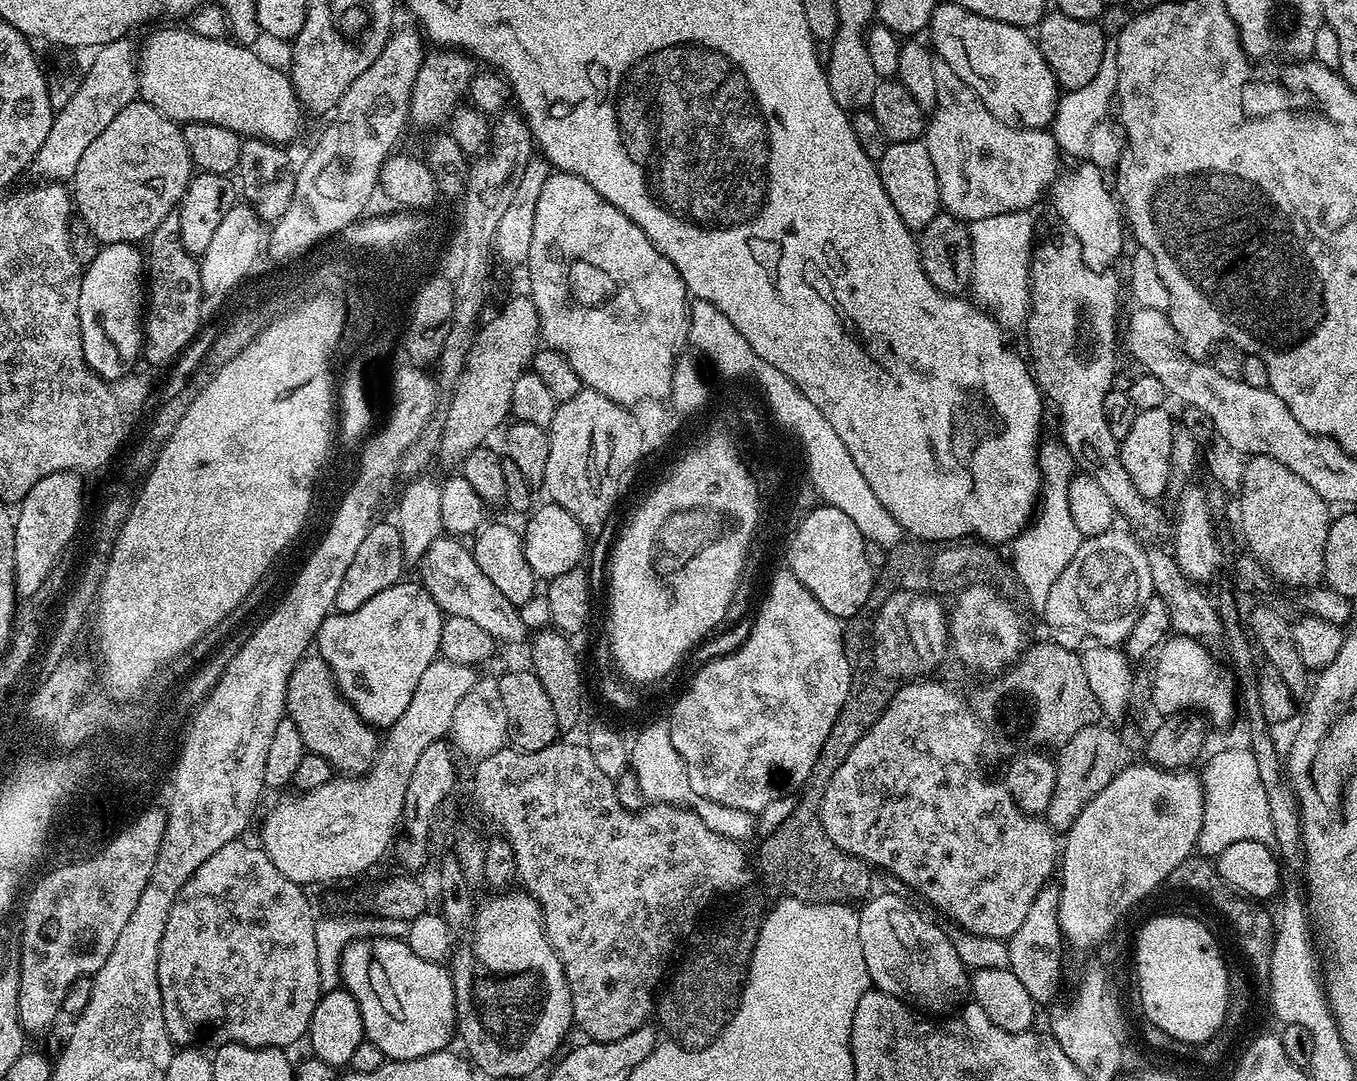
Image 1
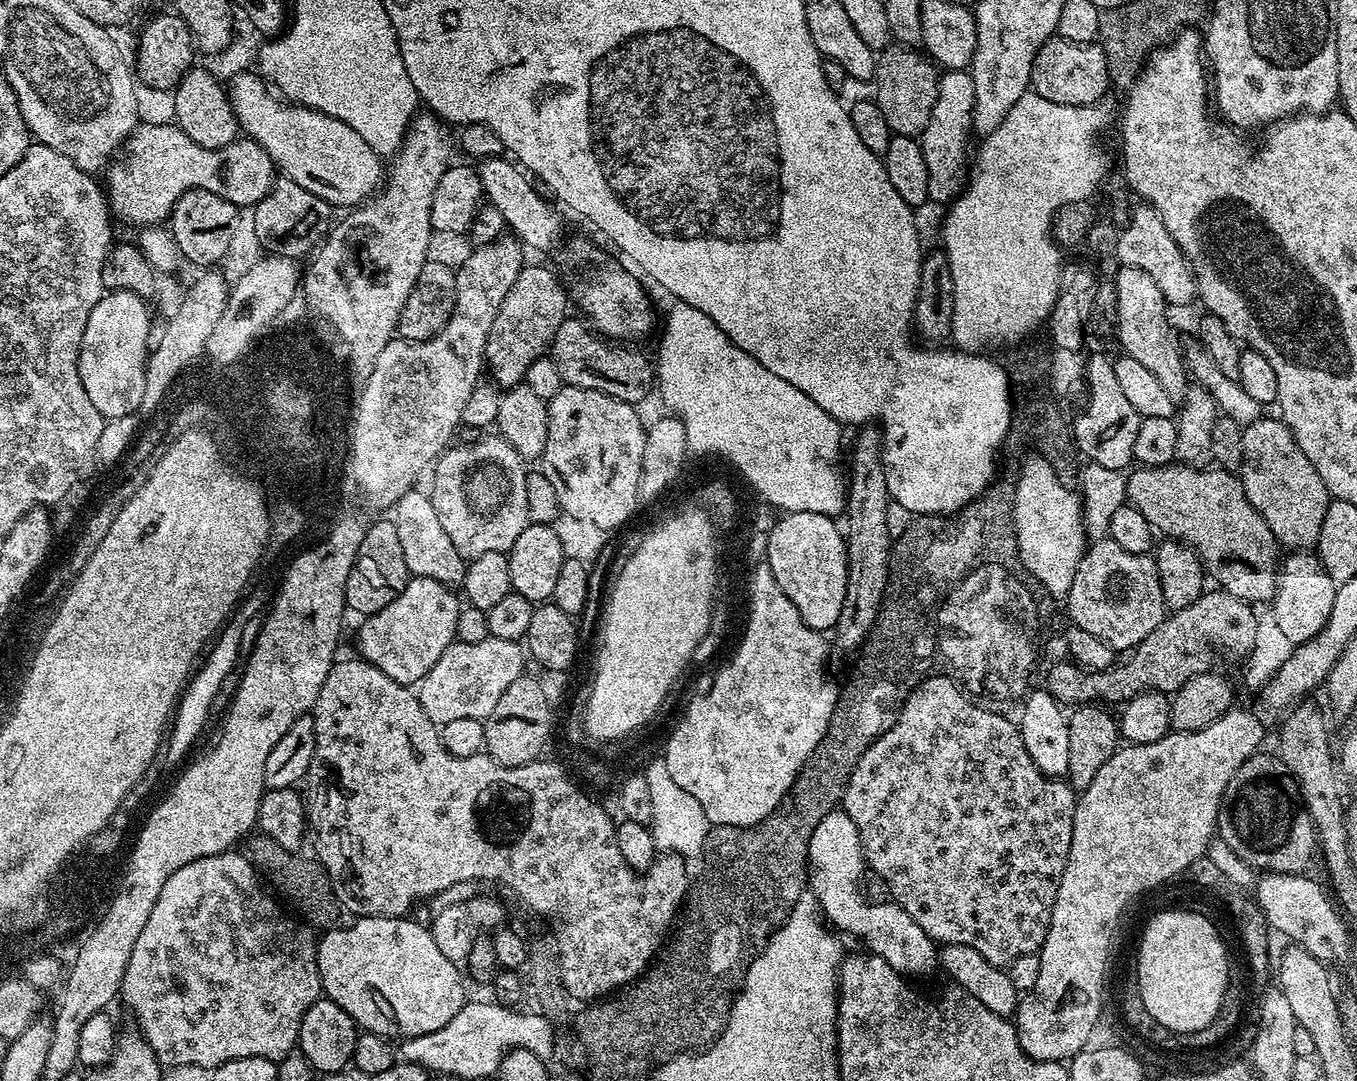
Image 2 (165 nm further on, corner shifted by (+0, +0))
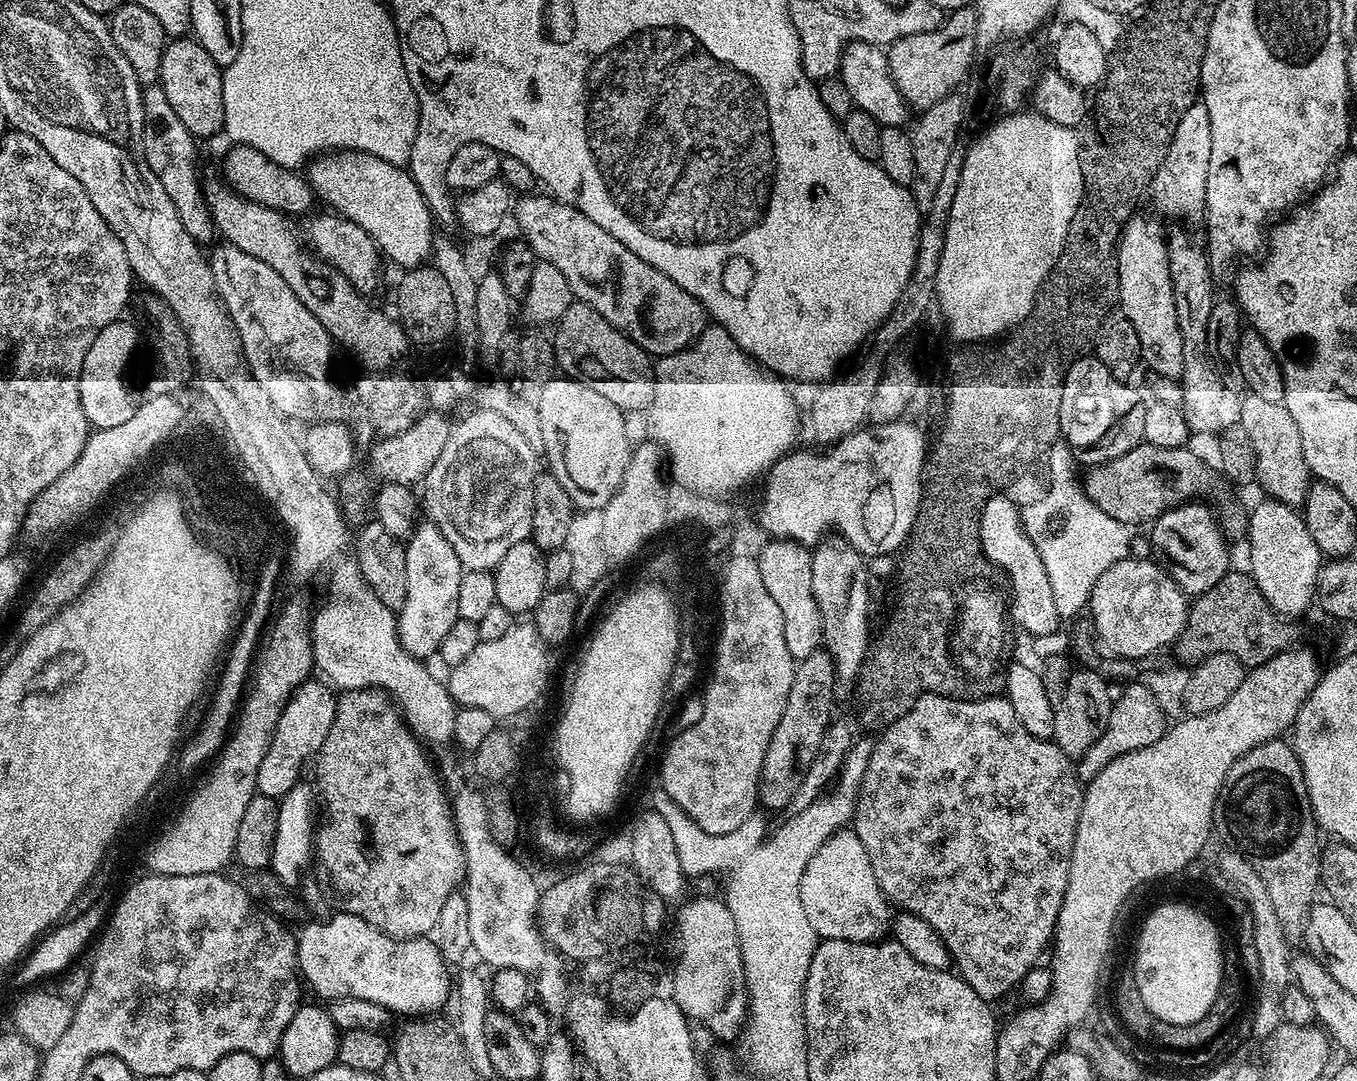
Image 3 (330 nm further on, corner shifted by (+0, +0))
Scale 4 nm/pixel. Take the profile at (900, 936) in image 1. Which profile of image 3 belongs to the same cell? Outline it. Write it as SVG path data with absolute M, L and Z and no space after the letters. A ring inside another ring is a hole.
M848 826L826 838L810 858L801 878L801 898L820 940L876 942L889 931L894 919L893 909L874 878L870 854L866 854L866 846L862 846L856 831Z

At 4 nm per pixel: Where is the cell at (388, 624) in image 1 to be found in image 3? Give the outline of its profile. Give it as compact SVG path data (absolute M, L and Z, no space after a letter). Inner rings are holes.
M431 522L417 525L407 541L404 553L408 597L398 609L396 628L400 631L400 645L414 657L435 657L442 646L442 638L446 638L450 626L454 626L454 622L460 619L458 586L462 586L466 569L460 565L458 554L454 554L454 546L446 542L438 526Z

